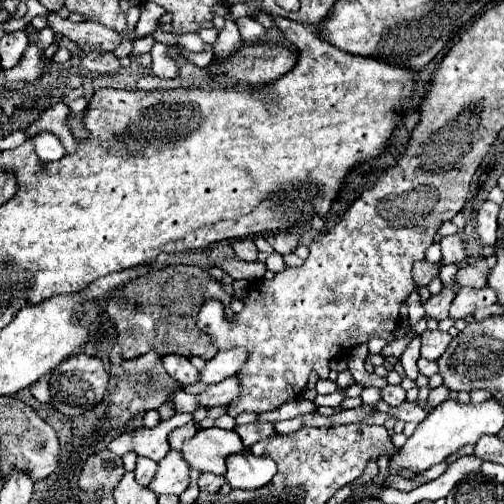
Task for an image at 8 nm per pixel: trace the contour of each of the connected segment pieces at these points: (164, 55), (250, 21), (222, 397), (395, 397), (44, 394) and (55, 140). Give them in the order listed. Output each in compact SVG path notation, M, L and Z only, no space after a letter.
M155 43L153 49L151 49L151 57L153 57L153 65L151 65L153 75L157 75L161 79L177 77L179 65L171 57L171 51L169 51L167 43Z
M241 17L241 19L237 19L237 27L239 27L241 39L245 43L255 43L265 33L265 27L259 21L255 21L253 17Z
M227 377L215 385L209 385L205 393L199 395L199 405L201 407L215 407L215 405L229 405L239 397L239 379L237 377Z
M387 385L381 389L381 399L387 403L387 405L401 405L405 401L405 391L403 387L393 387L393 385Z
M39 379L37 383L33 383L33 385L29 387L29 391L31 391L31 395L33 395L37 401L49 403L49 383L47 383L47 379Z
M41 132L34 135L32 136L32 141L43 166L48 162L59 160L66 154L66 150L60 139L50 132Z

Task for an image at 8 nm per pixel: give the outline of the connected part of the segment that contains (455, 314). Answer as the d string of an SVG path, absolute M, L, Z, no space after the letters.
M459 287L453 303L451 303L451 313L449 317L453 319L463 319L473 315L475 307L489 307L497 303L495 299L495 291L491 291L489 287L483 289L473 289L473 287Z

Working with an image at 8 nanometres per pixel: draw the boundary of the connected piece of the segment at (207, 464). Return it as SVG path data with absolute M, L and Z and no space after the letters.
M211 427L199 429L189 441L185 441L181 455L191 469L225 475L225 459L233 453L245 451L247 449L235 431Z

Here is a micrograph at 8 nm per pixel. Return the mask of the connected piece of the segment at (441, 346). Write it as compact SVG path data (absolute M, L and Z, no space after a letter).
M425 331L421 335L421 357L425 357L425 359L439 359L445 353L449 343L451 343L451 335L449 333Z

